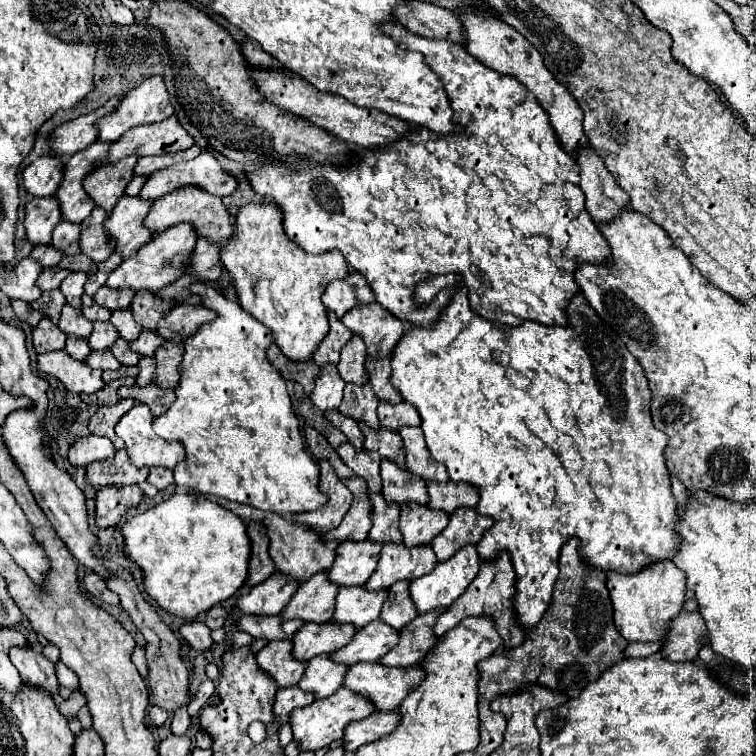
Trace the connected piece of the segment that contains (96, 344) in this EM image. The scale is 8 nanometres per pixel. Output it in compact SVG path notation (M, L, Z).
M95 322L91 336L87 338L91 350L107 350L113 346L113 342L119 336L115 334L115 328L109 322Z

